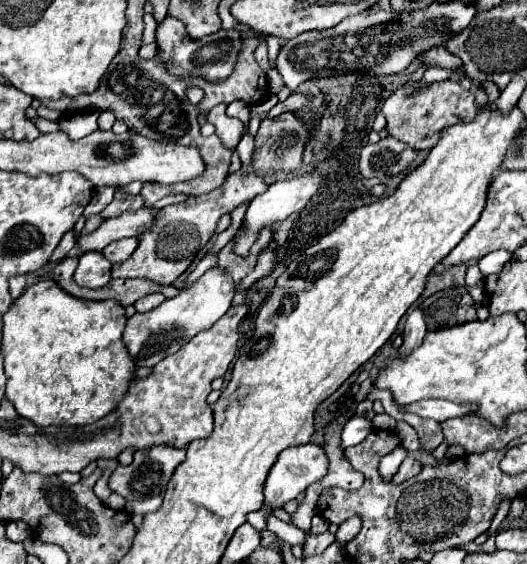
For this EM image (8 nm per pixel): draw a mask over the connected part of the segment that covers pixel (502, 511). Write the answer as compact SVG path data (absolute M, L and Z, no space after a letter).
M504 500L500 504L497 513L491 522L490 532L488 532L488 537L493 537L496 535L496 530L500 527L502 521L506 518L510 509L510 505L511 505L511 500Z

